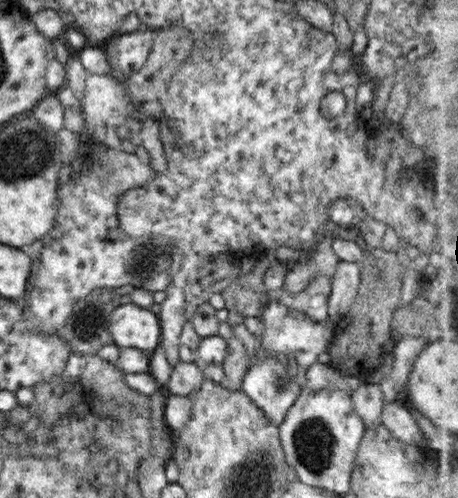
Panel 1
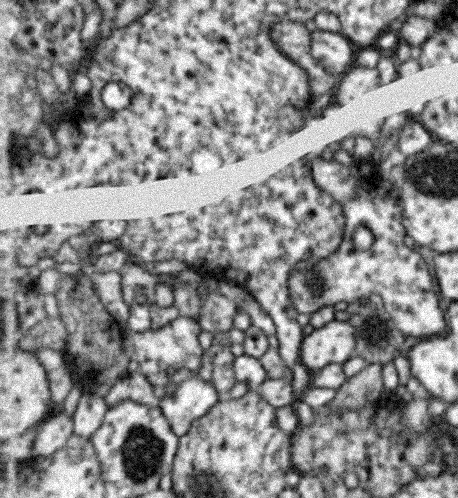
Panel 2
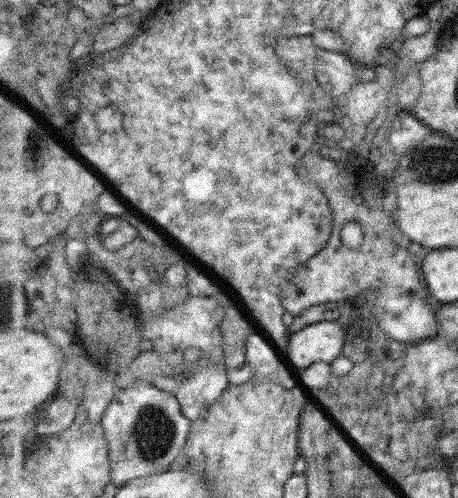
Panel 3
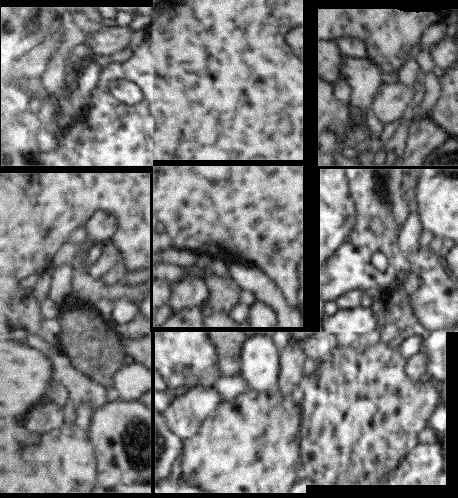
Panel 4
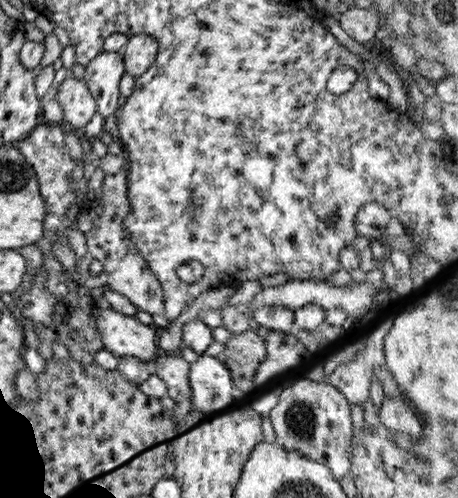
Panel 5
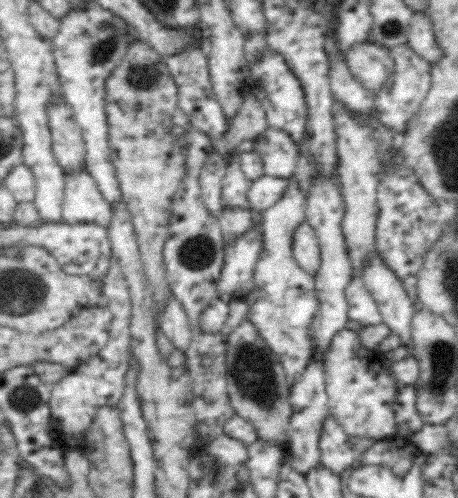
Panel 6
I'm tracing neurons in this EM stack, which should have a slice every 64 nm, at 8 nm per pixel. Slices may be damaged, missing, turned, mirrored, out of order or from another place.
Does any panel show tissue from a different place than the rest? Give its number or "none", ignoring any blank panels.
6

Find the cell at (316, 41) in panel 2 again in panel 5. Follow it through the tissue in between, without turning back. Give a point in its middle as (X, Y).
(103, 74)

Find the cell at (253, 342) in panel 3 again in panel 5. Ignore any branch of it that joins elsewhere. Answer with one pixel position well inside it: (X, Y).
(210, 384)

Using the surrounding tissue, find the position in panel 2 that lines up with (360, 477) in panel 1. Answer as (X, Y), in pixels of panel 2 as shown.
(94, 486)

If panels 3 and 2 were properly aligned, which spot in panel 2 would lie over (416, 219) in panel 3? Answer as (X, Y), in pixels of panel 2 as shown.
(427, 226)

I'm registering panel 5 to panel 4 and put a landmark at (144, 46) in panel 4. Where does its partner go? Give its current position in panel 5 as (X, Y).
(324, 32)

